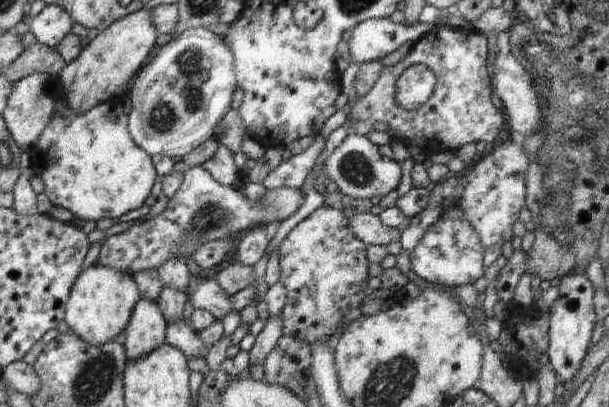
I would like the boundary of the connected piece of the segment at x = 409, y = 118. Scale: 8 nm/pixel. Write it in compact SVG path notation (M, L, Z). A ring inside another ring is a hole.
M433 27L426 35L415 42L403 60L391 66L384 66L379 78L364 95L358 94L357 101L351 107L347 120L350 129L347 136L356 134L366 136L370 131L386 131L392 139L403 143L410 142L425 152L448 150L456 152L466 143L492 143L501 129L506 127L506 117L492 103L493 87L489 79L486 59L488 56L487 39L484 35L464 28ZM424 64L428 66L435 75L436 83L430 99L417 110L405 110L395 102L396 82L401 72L408 66Z

